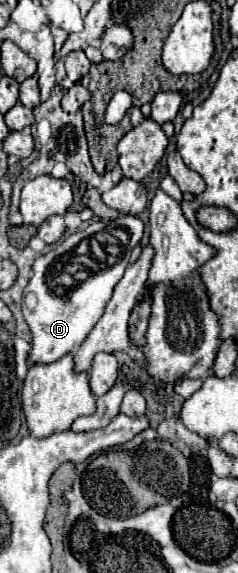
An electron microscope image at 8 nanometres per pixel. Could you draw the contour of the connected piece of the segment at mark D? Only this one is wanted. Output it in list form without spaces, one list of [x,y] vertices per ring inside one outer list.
[[[123,215],[121,219],[127,219],[127,225],[131,223],[131,227],[125,227],[125,231],[129,231],[129,243],[125,245],[123,259],[111,267],[105,267],[105,269],[99,269],[97,273],[91,273],[83,283],[75,283],[73,287],[65,287],[65,273],[71,273],[67,269],[67,263],[69,263],[75,247],[83,239],[87,239],[99,231],[105,231],[105,227],[109,227],[109,221],[107,223],[105,221],[91,223],[87,229],[69,235],[67,239],[57,243],[51,251],[47,251],[45,255],[35,259],[33,277],[29,279],[29,283],[23,291],[23,315],[29,323],[31,333],[33,333],[33,349],[31,349],[29,363],[53,363],[53,361],[61,359],[73,347],[83,343],[83,339],[89,335],[89,331],[95,327],[95,323],[103,315],[103,309],[105,309],[107,301],[111,299],[113,287],[119,283],[119,279],[123,277],[123,273],[129,265],[129,253],[135,245],[139,245],[139,241],[143,237],[143,229],[145,229],[143,221],[135,215]]]

